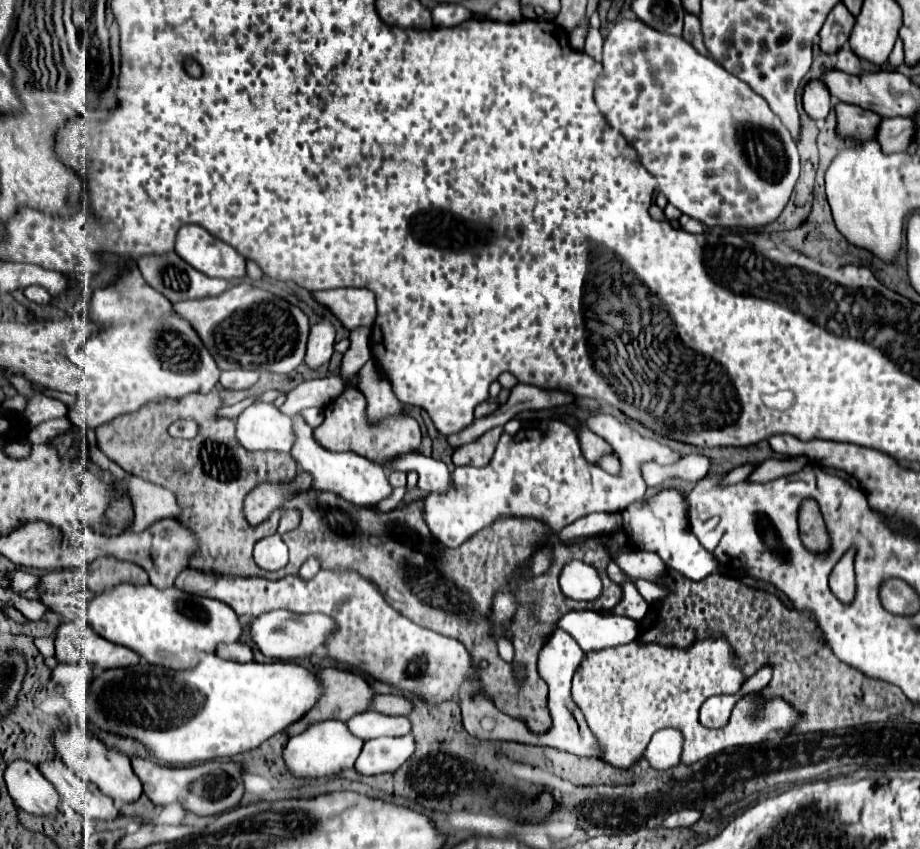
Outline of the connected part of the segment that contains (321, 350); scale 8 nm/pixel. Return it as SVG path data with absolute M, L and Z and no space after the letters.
M320 319L318 323L312 325L308 339L308 355L306 355L306 363L312 369L330 361L334 339L336 339L336 329L328 319Z

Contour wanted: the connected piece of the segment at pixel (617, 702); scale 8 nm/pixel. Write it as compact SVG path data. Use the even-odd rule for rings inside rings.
M724 635L716 637L706 637L694 641L688 649L678 649L678 647L664 647L660 643L642 643L640 639L634 639L632 643L618 645L618 647L606 647L598 651L588 651L584 653L572 681L572 701L580 707L580 711L586 717L586 723L590 731L596 737L600 759L610 763L612 767L618 769L630 769L634 765L644 765L644 751L650 743L650 737L658 729L678 729L684 737L682 745L682 765L692 765L706 755L718 753L726 747L736 747L736 745L752 745L752 743L762 743L768 739L770 733L784 733L788 735L798 721L804 717L802 711L798 711L794 705L784 701L782 697L770 697L766 699L762 693L748 693L738 699L738 703L732 709L730 721L722 729L708 729L700 723L698 719L698 709L700 705L712 697L712 695L736 695L740 687L744 685L746 677L742 669L738 667L734 659L732 645Z

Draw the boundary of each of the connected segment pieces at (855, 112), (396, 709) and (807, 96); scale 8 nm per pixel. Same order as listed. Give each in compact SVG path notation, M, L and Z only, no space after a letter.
M838 101L834 105L836 115L838 115L838 133L846 137L856 137L860 139L876 139L878 125L882 121L880 115L874 111L862 109L858 105L848 105Z
M374 695L368 711L384 713L384 715L406 715L410 711L410 703L404 697L396 695Z
M820 79L808 81L808 85L804 87L802 105L804 105L804 111L808 113L808 117L812 117L812 119L824 119L830 113L832 101L830 101L830 93L828 93L828 87L824 85L824 81L820 81Z

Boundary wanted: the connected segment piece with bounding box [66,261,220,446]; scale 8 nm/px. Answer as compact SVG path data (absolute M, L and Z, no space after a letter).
M130 261L128 269L124 269L124 273L112 285L94 289L88 303L88 321L96 323L98 331L92 333L78 351L66 351L66 359L83 371L83 380L80 382L83 392L77 394L75 405L68 408L68 418L77 428L77 434L73 434L71 441L74 446L86 443L87 427L94 429L100 423L114 419L116 415L132 413L148 401L156 401L164 397L176 399L188 393L212 391L214 385L218 383L218 375L220 375L218 365L204 347L200 335L192 329L192 325L184 317L180 317L174 311L172 303L162 293L152 289L142 279L134 261Z

